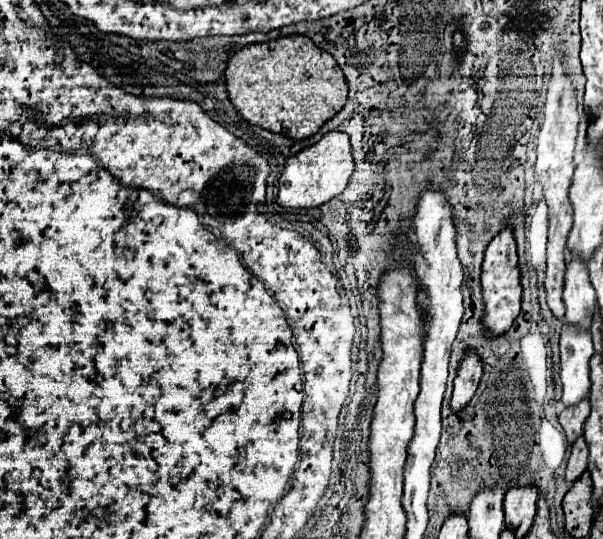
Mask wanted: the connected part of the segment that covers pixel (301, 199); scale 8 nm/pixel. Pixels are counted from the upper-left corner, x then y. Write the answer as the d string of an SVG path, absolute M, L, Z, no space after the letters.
M330 131L316 145L292 155L286 161L284 173L280 177L280 193L276 201L280 207L290 207L290 209L320 207L330 199L338 197L346 189L352 173L354 173L354 159L352 159L352 147L348 135L340 131Z

